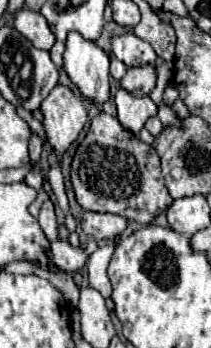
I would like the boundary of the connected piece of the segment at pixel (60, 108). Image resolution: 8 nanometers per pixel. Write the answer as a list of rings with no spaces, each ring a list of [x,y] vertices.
[[[56,85],[42,101],[40,111],[44,113],[46,141],[52,143],[58,155],[62,155],[76,141],[88,121],[82,97],[72,93],[66,85]]]

